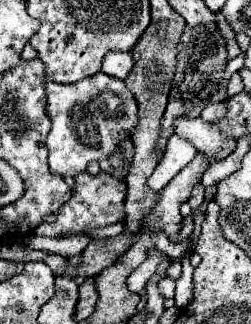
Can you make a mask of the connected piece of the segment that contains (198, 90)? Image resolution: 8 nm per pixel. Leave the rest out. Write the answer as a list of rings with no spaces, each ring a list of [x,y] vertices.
[[[186,26],[178,44],[178,66],[176,74],[172,80],[172,88],[168,94],[168,106],[162,118],[162,134],[158,140],[158,148],[164,150],[168,138],[174,132],[172,120],[178,116],[186,118],[196,118],[200,112],[216,102],[224,102],[228,98],[226,86],[228,82],[224,80],[224,70],[228,64],[228,52],[226,52],[226,38],[222,36],[220,26],[216,28],[200,28],[200,26]]]

